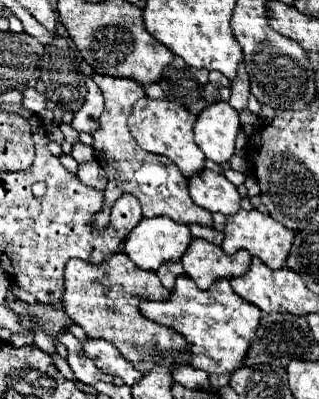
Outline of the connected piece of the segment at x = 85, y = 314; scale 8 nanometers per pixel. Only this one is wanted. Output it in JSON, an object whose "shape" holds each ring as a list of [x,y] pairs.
{"shape":[[[112,254],[102,264],[86,264],[82,260],[70,260],[66,264],[66,290],[62,296],[64,310],[86,330],[90,338],[102,338],[112,342],[126,360],[134,366],[146,362],[150,366],[174,366],[174,362],[160,362],[162,358],[172,356],[174,352],[186,350],[186,340],[156,322],[146,320],[140,314],[138,304],[142,300],[168,300],[170,290],[162,286],[156,272],[146,272],[138,268],[126,254]]]}

